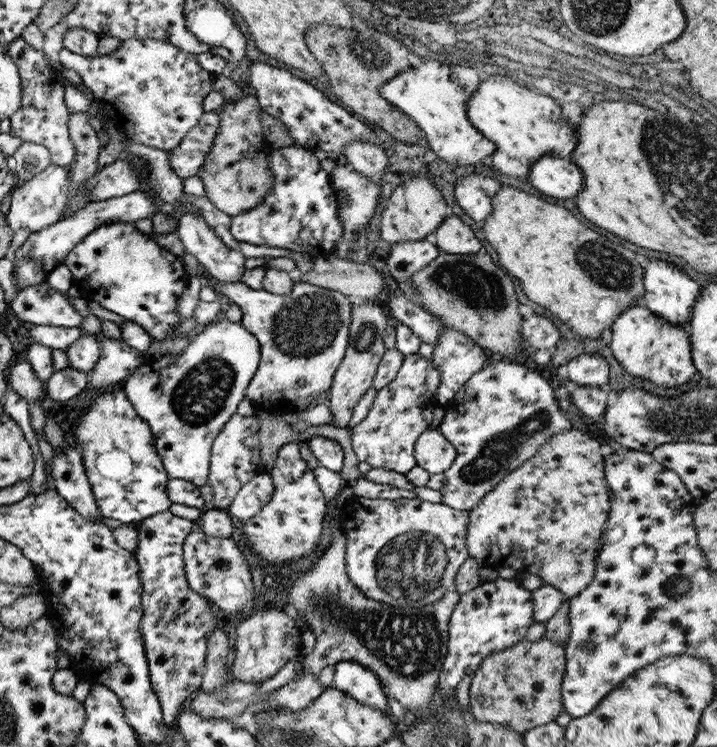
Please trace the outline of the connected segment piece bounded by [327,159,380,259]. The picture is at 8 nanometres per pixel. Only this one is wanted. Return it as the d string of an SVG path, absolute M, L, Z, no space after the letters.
M345 160L335 161L335 169L332 173L327 174L327 180L335 196L337 196L338 202L338 217L343 225L343 236L335 243L335 248L331 256L335 258L345 259L350 251L350 240L357 235L352 235L351 232L357 230L357 232L364 232L369 217L375 212L375 206L379 202L379 182L373 183L369 181L369 178L359 175L352 169L352 166Z

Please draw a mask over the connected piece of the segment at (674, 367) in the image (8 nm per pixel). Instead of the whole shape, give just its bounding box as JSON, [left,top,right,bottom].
[609,303,697,388]

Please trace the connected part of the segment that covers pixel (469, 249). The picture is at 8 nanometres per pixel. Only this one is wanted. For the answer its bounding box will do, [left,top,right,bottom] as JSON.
[433,215,482,255]

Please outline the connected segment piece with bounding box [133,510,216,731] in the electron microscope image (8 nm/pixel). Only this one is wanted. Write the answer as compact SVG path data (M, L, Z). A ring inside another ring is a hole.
M168 510L155 513L137 523L137 540L134 550L134 557L138 564L138 579L141 583L141 637L145 658L147 661L148 677L151 688L157 696L160 709L163 715L164 725L175 731L176 716L180 711L183 700L200 690L204 662L207 650L207 637L215 624L215 614L212 613L213 606L205 597L193 592L186 583L184 575L184 562L182 544L185 537L195 527L196 523L180 516L173 516Z

